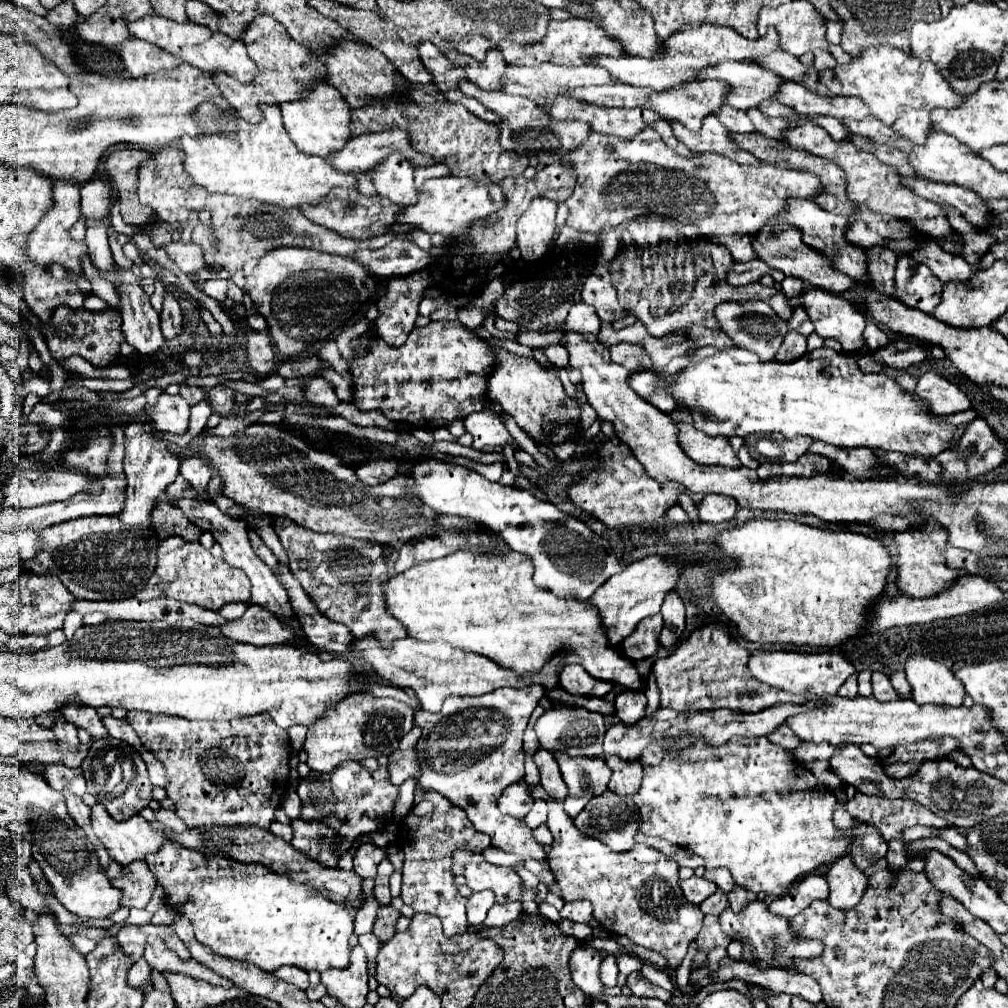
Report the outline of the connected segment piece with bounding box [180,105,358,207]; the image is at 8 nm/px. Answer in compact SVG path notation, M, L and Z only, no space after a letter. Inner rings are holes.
M262 105L262 111L262 123L252 125L252 129L240 119L240 131L236 135L228 137L210 133L202 139L180 139L180 147L186 153L184 167L196 185L204 187L208 193L228 193L280 207L300 207L302 203L316 205L324 201L334 187L358 187L358 179L354 175L344 175L324 159L304 155L296 149L284 129L278 105Z

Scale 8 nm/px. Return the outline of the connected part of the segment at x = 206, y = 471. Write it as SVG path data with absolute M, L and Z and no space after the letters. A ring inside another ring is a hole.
M196 455L196 457L186 457L186 459L182 459L180 475L182 475L184 479L188 479L194 489L206 489L208 481L210 481L210 477L212 477L212 471L210 471L208 461Z

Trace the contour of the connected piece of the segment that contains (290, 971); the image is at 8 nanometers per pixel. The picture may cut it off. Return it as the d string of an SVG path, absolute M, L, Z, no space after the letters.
M280 967L278 971L274 971L274 975L278 979L284 979L284 981L300 987L300 989L308 989L308 973L298 967Z

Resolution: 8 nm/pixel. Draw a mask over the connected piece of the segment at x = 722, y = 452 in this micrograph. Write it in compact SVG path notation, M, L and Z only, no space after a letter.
M684 413L682 417L674 417L676 425L680 427L678 442L692 461L700 465L728 465L728 467L742 465L728 439L724 439L722 435L718 437L704 435L702 431L696 431L692 425L686 425L684 423L686 419L690 421L690 417Z

